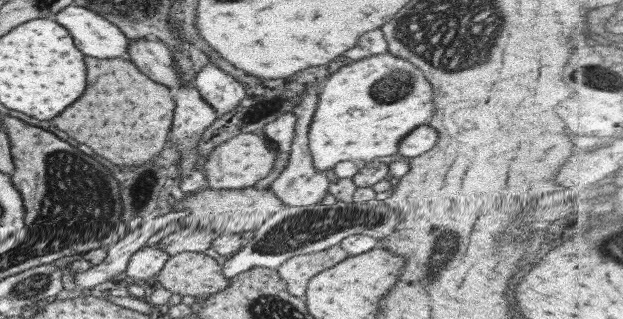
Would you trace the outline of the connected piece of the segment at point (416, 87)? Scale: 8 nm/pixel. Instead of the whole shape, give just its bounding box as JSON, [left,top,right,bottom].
[306,53,434,173]

